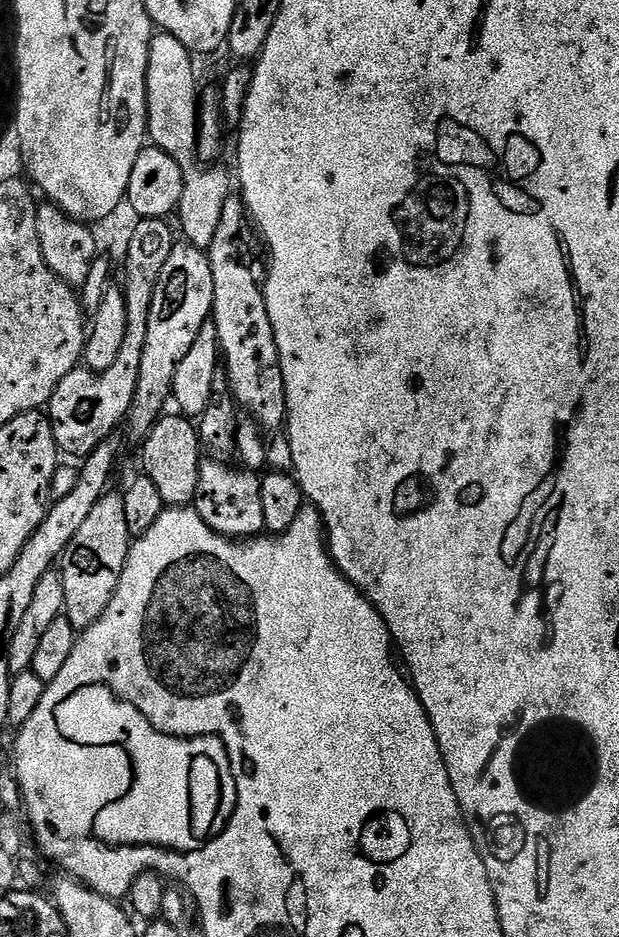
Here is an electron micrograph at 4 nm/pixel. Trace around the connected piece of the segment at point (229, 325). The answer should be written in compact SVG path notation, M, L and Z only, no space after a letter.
M243 199L226 201L218 232L206 255L214 274L214 306L210 320L218 330L222 366L228 372L232 396L265 433L279 433L285 427L288 407L278 342L274 342L270 314L266 314L266 252Z

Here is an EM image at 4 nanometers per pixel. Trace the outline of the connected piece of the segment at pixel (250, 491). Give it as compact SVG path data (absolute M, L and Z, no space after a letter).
M224 458L201 459L200 481L194 501L194 510L216 533L235 539L251 538L265 531L262 494L260 493L261 477L255 471L243 466L231 468Z

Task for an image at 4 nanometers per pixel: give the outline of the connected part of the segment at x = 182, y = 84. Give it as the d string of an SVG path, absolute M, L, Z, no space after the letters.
M168 32L155 33L147 54L147 120L149 141L170 154L183 173L200 171L198 159L199 105L193 55Z

